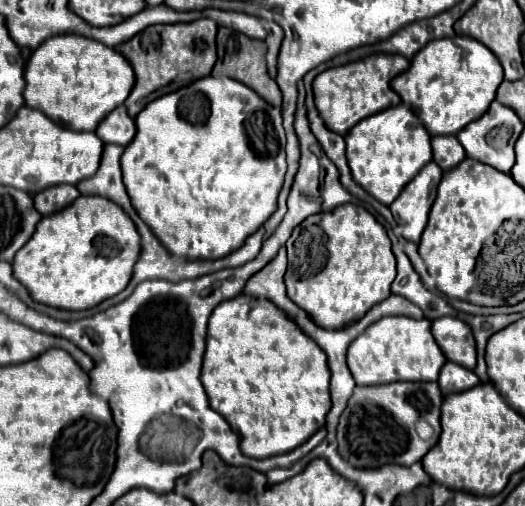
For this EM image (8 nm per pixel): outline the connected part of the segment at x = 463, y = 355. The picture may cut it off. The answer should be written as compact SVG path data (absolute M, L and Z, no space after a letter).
M440 317L432 321L432 333L448 361L464 365L466 369L476 367L476 341L472 329L464 321Z

